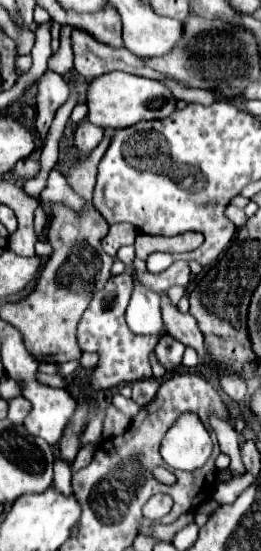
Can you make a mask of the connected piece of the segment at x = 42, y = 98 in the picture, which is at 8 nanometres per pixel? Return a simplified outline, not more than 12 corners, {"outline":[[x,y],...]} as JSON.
{"outline":[[56,72],[38,82],[34,130],[44,142],[68,84]]}

